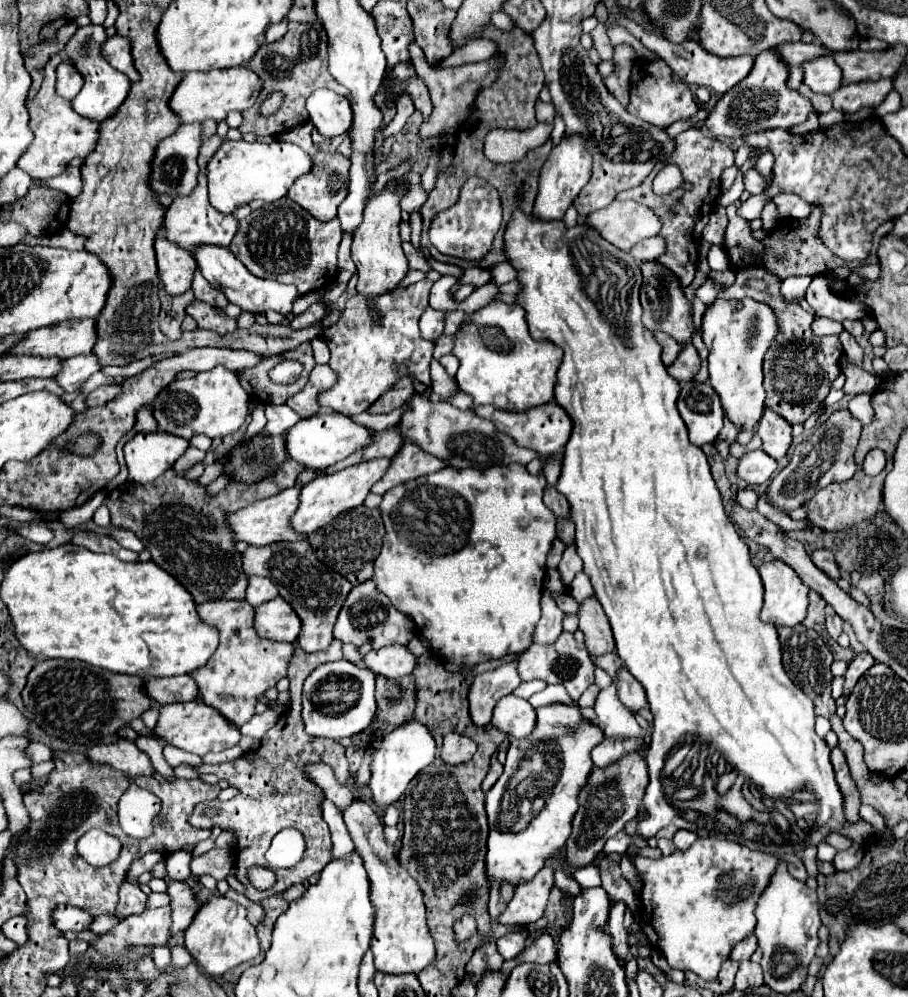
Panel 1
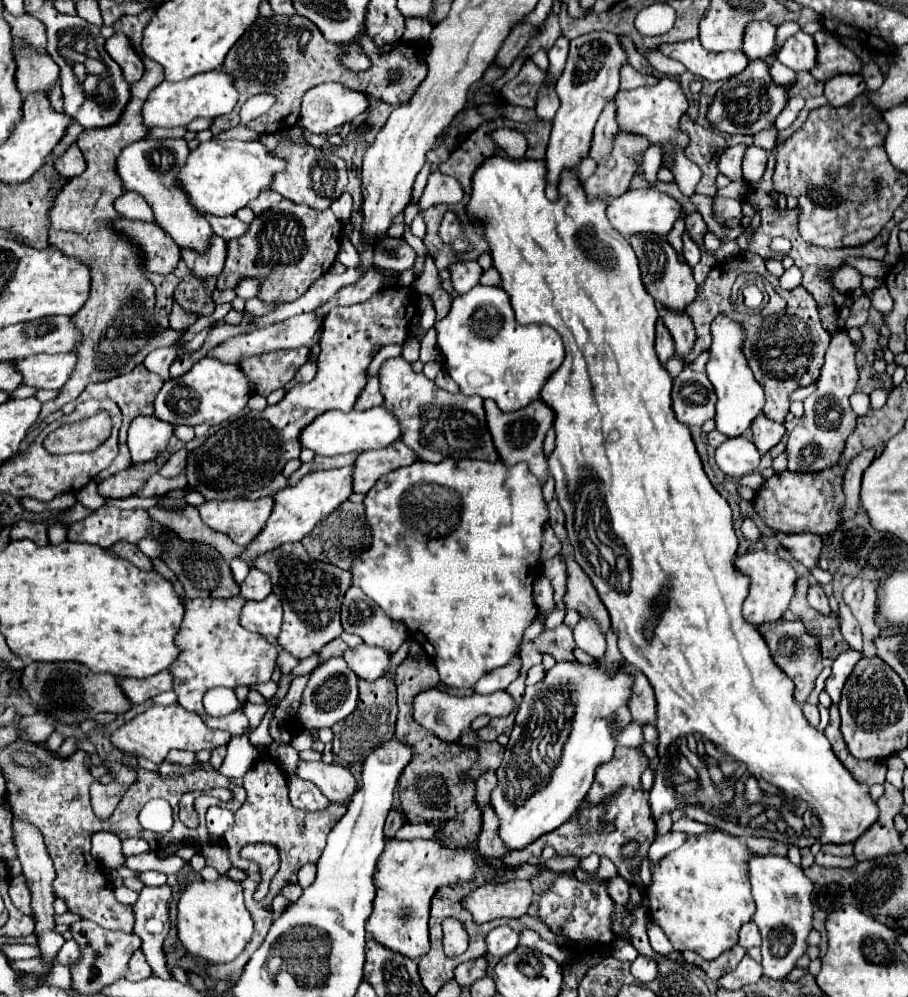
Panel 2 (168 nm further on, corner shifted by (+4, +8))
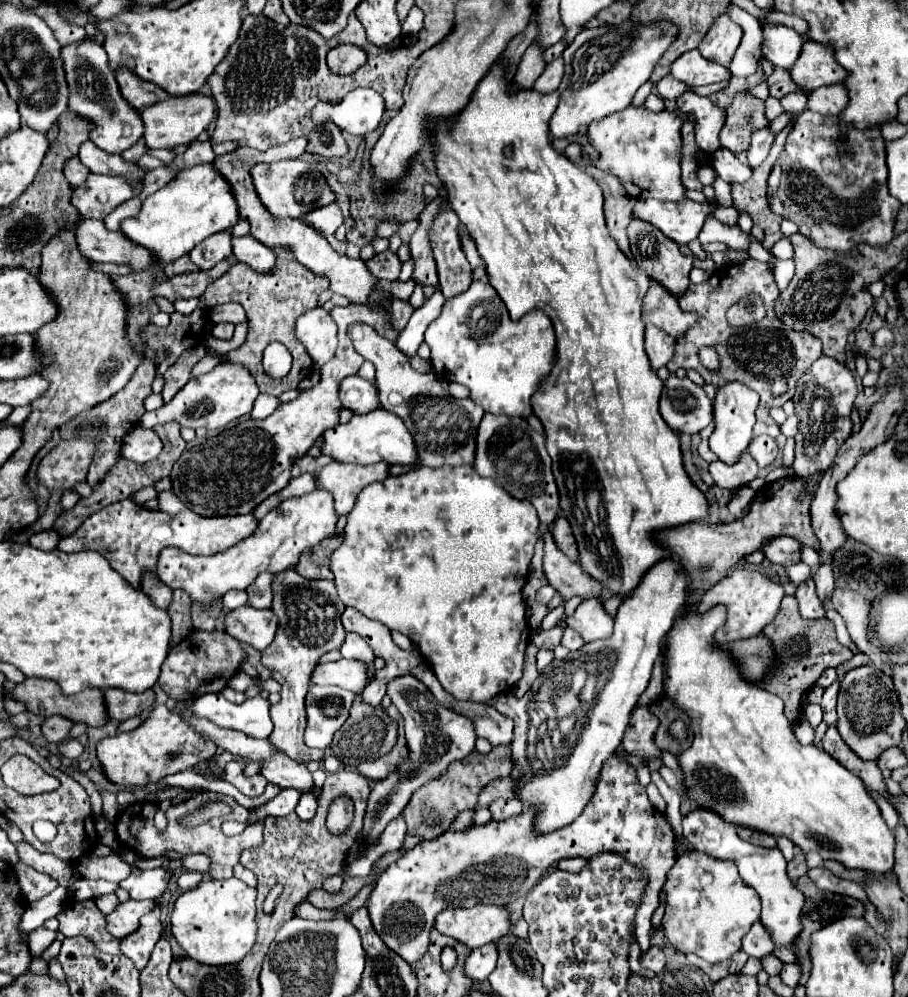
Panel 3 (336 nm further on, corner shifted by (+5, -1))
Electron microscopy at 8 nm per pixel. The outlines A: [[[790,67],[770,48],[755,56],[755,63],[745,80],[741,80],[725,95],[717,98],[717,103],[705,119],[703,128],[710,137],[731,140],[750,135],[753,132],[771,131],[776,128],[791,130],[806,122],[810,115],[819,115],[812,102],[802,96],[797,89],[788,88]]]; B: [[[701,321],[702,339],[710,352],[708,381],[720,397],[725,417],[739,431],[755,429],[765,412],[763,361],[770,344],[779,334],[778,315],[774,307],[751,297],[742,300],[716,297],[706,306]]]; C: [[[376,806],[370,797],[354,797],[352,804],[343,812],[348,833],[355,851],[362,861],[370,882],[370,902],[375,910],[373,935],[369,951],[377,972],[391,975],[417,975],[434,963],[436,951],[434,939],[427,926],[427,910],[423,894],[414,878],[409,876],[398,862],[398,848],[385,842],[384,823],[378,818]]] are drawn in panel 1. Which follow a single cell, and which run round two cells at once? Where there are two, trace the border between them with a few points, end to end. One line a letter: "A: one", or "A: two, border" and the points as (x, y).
A: one
B: one
C: one

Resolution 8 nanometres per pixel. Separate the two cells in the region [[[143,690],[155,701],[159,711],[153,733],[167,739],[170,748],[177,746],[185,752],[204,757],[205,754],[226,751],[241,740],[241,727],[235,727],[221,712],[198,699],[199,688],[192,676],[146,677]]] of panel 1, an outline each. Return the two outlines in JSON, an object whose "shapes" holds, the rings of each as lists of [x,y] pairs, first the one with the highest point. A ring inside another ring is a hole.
{"shapes":[[[[185,674],[171,677],[145,678],[144,692],[156,706],[198,699],[199,688],[192,676]]],[[[201,699],[161,704],[157,710],[159,717],[153,733],[167,739],[170,748],[177,746],[185,752],[204,757],[205,754],[226,751],[241,740],[241,727],[235,727],[221,712],[215,711]]]]}

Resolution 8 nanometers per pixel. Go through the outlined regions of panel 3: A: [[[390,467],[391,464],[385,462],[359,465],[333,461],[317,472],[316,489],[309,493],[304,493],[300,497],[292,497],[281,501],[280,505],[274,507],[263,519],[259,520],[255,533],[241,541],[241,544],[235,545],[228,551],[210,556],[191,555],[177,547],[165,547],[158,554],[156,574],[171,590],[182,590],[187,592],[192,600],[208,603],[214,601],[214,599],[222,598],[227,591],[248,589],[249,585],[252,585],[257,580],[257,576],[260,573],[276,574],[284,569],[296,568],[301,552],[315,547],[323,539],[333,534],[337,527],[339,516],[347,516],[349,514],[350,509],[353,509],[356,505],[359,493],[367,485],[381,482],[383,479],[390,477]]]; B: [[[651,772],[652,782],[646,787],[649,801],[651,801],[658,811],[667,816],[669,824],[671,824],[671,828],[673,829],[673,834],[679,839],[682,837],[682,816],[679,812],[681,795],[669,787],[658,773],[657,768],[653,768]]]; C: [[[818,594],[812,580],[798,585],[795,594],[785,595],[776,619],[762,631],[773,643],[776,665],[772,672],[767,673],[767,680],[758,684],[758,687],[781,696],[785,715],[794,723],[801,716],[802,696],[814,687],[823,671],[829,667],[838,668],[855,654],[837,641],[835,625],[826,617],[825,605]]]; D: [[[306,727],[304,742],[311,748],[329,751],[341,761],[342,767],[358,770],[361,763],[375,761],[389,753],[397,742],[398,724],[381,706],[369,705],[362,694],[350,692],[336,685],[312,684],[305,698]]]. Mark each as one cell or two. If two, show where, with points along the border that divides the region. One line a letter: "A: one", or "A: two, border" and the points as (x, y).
A: two, border (316, 486), (326, 489), (332, 495), (333, 506), (338, 516)
B: two, border (652, 781), (665, 801), (664, 812)
C: two, border (794, 594), (798, 603), (798, 611), (802, 616), (805, 618), (821, 618), (825, 616)
D: two, border (356, 694), (350, 706), (348, 716), (332, 736), (329, 750)

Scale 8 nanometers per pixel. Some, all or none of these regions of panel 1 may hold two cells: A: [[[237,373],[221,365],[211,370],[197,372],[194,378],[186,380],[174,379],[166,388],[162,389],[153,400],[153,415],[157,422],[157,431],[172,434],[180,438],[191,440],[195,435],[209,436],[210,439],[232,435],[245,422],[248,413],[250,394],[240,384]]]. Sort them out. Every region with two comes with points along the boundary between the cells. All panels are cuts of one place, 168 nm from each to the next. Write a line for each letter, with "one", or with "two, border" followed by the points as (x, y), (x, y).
A: one

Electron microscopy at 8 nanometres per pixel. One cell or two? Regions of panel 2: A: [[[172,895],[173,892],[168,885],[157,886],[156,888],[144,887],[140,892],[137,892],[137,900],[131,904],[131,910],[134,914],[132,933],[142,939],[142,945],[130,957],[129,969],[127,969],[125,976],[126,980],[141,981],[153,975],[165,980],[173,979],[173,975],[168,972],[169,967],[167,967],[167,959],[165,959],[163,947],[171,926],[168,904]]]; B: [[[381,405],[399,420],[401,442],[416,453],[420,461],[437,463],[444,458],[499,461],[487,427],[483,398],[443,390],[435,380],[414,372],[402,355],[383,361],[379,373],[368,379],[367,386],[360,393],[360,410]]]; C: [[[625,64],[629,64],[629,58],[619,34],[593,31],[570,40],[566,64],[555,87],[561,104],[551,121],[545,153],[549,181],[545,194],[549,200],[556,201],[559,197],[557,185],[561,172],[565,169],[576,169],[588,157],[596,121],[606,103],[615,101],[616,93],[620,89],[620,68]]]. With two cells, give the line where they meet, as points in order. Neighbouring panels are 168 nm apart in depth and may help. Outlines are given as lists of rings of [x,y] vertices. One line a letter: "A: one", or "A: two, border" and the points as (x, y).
A: two, border (141, 946), (142, 953), (153, 974)
B: two, border (378, 374), (378, 388), (383, 404)
C: one

